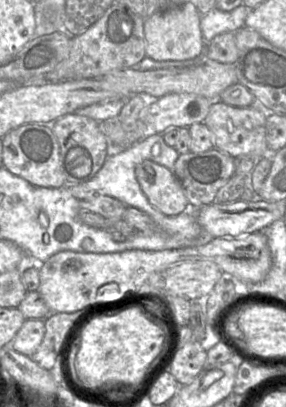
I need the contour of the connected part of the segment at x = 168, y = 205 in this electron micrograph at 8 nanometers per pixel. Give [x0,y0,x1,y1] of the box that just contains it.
[135,160,189,216]

